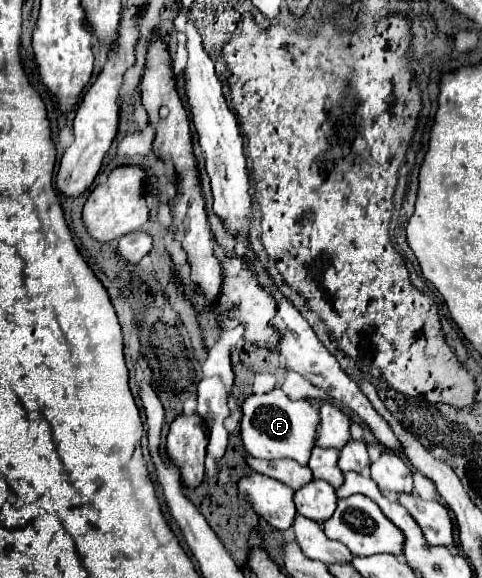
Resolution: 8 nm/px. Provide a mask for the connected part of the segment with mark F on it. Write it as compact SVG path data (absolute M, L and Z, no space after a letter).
M275 388L267 394L247 396L241 410L241 440L247 454L263 460L293 458L299 464L307 464L319 424L319 410L315 410L307 400L291 400L281 388Z

